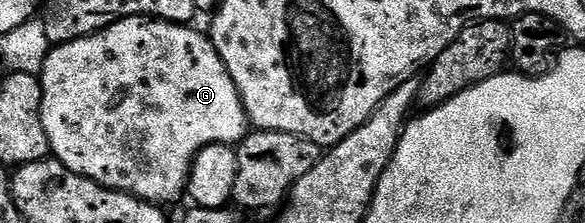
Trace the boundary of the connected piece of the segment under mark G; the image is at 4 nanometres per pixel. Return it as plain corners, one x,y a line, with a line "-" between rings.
135,16
111,21
110,25
99,30
96,34
89,34
86,38
77,38
71,42
55,45
46,57
46,63
40,75
42,83
42,123
44,132
48,136
50,153
57,161
65,164
72,172
84,176
109,190
123,190
125,194
132,194
146,202
167,204
185,195
190,180
190,163
193,162
205,146
234,146
241,143
248,133
248,119
246,109
242,103
240,92
228,72
224,68
224,60
216,52
205,33
202,34
190,24
179,24
165,20
155,20
149,16

